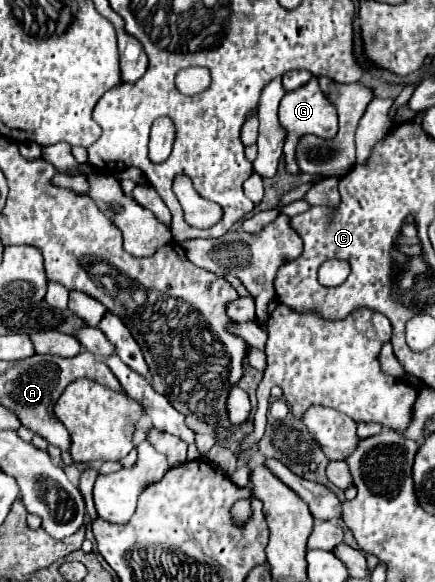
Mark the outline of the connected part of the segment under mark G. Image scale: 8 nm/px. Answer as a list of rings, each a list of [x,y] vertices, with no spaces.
[[[312,77],[310,83],[306,83],[304,87],[292,91],[292,93],[286,93],[280,101],[280,111],[278,111],[278,119],[280,119],[280,125],[284,127],[286,131],[286,139],[284,139],[284,155],[286,155],[286,169],[290,173],[300,173],[298,165],[296,165],[296,159],[294,159],[294,149],[296,149],[296,143],[298,143],[298,137],[304,135],[304,133],[314,133],[318,137],[326,137],[326,139],[332,139],[336,133],[338,133],[338,117],[336,117],[336,111],[332,107],[332,103],[322,95],[318,83],[316,83],[316,77]]]

